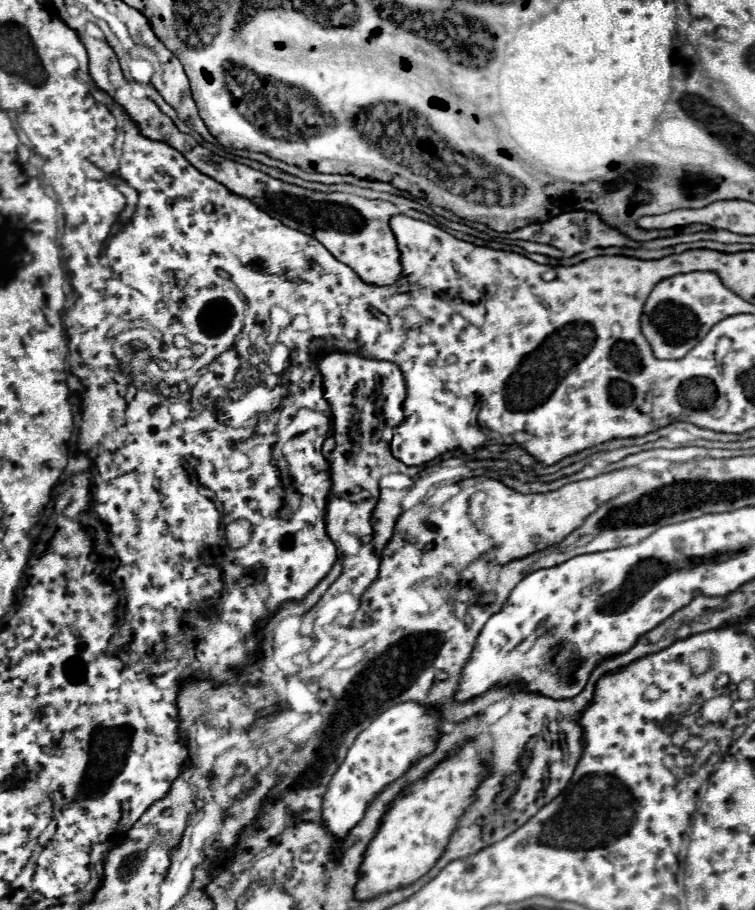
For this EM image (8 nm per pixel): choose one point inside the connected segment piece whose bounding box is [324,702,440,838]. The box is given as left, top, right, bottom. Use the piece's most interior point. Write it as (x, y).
(399, 736)

